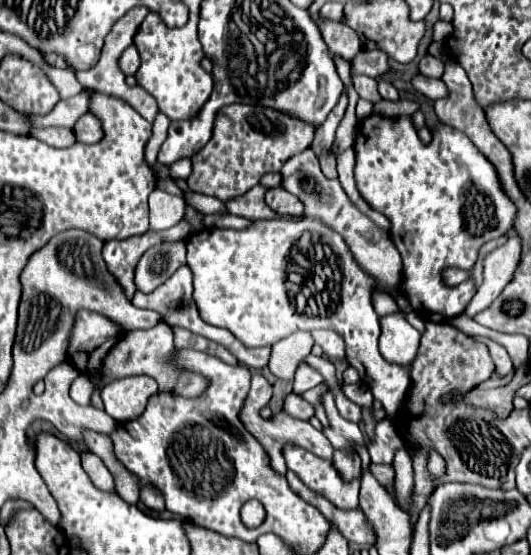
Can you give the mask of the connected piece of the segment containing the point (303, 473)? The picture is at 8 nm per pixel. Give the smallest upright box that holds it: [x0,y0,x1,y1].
[284,446,362,510]

